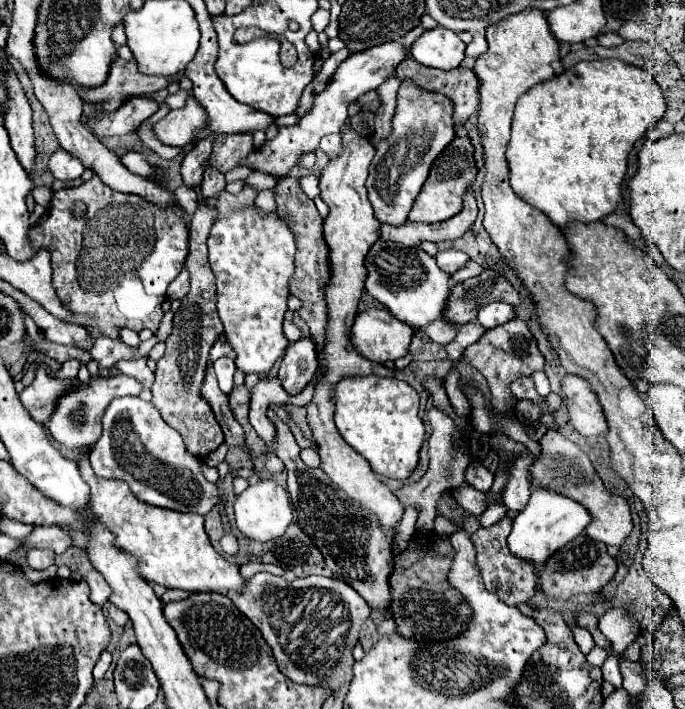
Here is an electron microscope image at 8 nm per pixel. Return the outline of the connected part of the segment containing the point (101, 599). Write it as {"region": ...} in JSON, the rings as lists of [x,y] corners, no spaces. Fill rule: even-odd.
{"region":[[[90,571],[90,573],[86,575],[86,581],[88,581],[90,591],[92,591],[92,595],[90,595],[92,601],[98,603],[98,605],[104,605],[104,603],[108,601],[110,593],[112,593],[112,589],[110,589],[108,583],[106,583],[106,579],[104,579],[98,571]]]}

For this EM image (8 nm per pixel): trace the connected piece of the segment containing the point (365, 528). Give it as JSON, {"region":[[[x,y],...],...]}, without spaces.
{"region":[[[272,409],[268,411],[268,417],[276,427],[274,453],[284,461],[288,469],[288,493],[298,519],[296,523],[322,551],[326,565],[334,573],[334,577],[352,585],[368,601],[368,605],[380,613],[380,609],[390,603],[388,577],[394,569],[390,535],[380,527],[378,517],[374,517],[370,509],[364,509],[356,501],[348,499],[348,495],[340,487],[336,487],[322,473],[322,469],[304,467],[302,459],[298,457],[300,447],[296,445],[288,425],[280,421]]]}

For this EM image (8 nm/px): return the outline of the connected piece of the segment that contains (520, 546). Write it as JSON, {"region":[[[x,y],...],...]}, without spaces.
{"region":[[[532,489],[530,501],[524,511],[520,511],[512,523],[512,533],[508,535],[508,547],[512,555],[530,561],[534,565],[544,565],[552,553],[564,547],[568,541],[578,537],[586,525],[592,521],[590,513],[586,513],[580,503],[570,501],[564,495],[546,489]]]}

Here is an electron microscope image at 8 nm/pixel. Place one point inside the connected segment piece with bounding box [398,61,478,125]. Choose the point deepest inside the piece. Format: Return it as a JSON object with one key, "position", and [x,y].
{"position":[461,85]}

